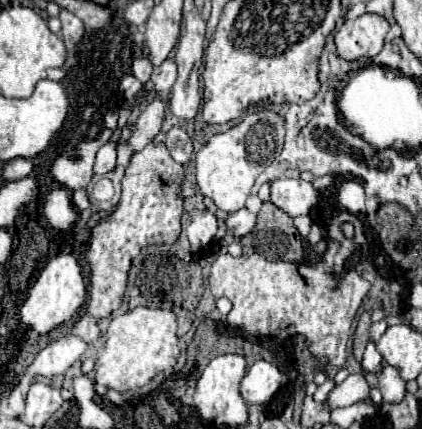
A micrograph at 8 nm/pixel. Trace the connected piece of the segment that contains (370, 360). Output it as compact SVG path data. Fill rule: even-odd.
M369 341L367 349L363 353L363 359L361 359L361 371L363 371L363 375L367 375L367 373L375 371L375 367L379 367L379 365L381 365L381 353L375 349L375 343Z

